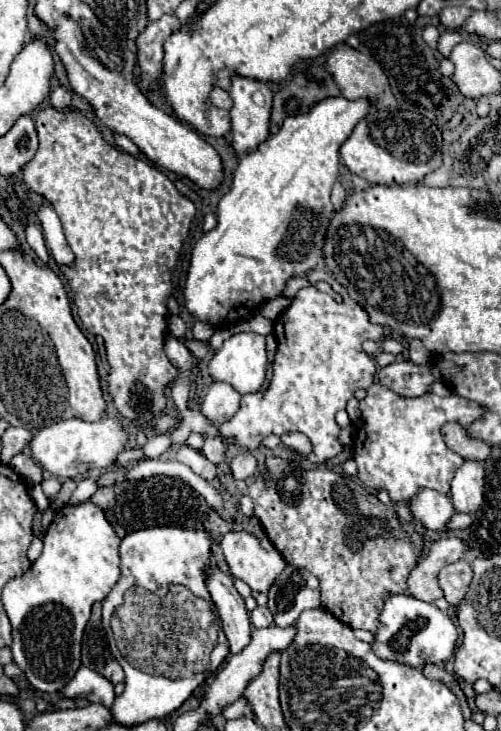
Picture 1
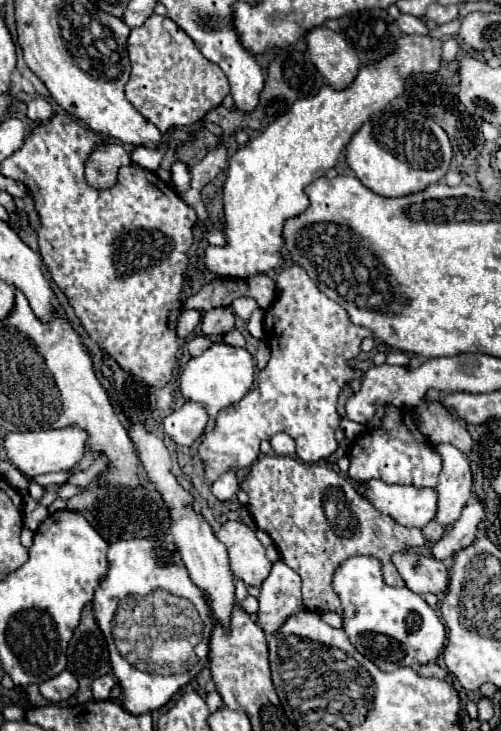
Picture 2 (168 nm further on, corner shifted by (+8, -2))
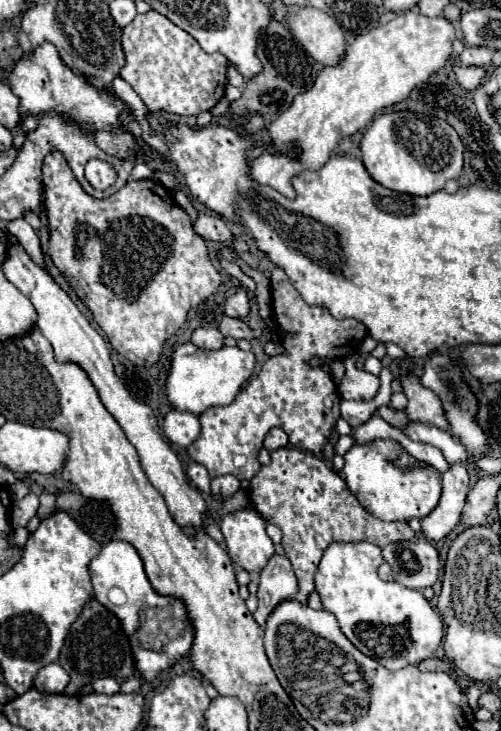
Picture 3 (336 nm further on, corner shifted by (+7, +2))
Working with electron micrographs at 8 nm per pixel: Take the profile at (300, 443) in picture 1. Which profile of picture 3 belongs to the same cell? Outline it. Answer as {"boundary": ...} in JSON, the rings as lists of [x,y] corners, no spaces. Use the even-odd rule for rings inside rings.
{"boundary":[[[274,427],[274,429],[268,431],[268,435],[266,435],[266,439],[264,439],[264,447],[266,447],[268,451],[276,451],[276,449],[286,447],[286,445],[288,445],[288,435],[286,435],[286,431],[282,431],[280,427]]]}

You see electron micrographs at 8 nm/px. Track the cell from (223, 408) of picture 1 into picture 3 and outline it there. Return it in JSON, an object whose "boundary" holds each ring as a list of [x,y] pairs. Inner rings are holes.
{"boundary":[[[172,409],[164,417],[164,433],[172,443],[188,447],[200,435],[200,417]]]}

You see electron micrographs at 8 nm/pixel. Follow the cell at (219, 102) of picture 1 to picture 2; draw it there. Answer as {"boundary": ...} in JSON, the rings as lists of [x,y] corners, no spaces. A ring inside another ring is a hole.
{"boundary":[[[151,15],[141,27],[131,29],[127,49],[131,77],[125,85],[125,95],[161,133],[167,133],[169,127],[201,121],[211,109],[219,107],[229,93],[227,77],[223,77],[219,65],[207,61],[191,37],[187,37],[187,33],[183,33],[183,29],[167,15]]]}

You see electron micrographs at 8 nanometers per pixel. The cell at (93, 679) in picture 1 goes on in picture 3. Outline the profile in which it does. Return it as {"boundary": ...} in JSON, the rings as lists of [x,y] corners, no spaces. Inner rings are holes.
{"boundary":[[[50,663],[48,667],[42,667],[34,679],[34,689],[40,693],[62,693],[68,685],[70,675],[62,669],[58,663]]]}

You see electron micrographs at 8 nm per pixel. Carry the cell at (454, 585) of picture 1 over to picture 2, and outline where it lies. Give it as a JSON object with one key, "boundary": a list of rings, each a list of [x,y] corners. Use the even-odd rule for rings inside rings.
{"boundary":[[[393,553],[391,563],[397,567],[399,575],[403,577],[405,585],[417,593],[443,593],[447,589],[449,573],[443,561],[433,559],[431,555],[421,555],[421,553]]]}

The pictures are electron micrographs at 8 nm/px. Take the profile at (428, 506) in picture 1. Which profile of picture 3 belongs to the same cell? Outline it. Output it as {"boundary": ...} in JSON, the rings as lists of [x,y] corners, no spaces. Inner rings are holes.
{"boundary":[[[372,441],[368,445],[354,445],[346,455],[342,477],[356,499],[382,521],[410,521],[424,519],[440,501],[440,473],[428,469],[398,469],[392,461],[398,457],[400,445],[396,441]]]}

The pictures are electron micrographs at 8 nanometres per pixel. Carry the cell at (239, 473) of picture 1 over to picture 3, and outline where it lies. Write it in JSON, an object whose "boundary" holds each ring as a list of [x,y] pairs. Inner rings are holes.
{"boundary":[[[224,475],[224,477],[216,477],[212,479],[212,493],[220,493],[220,495],[234,495],[240,489],[240,481],[232,475]]]}

